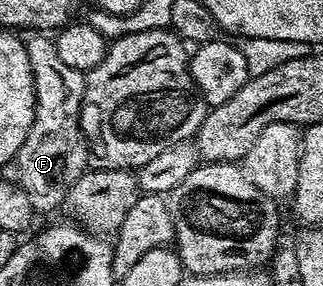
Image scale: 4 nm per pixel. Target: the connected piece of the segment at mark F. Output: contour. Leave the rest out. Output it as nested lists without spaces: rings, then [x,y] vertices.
[[[34,32],[25,39],[28,64],[34,81],[34,119],[24,144],[16,155],[16,181],[28,192],[35,212],[54,210],[66,201],[70,186],[88,169],[88,147],[82,131],[82,101],[86,75],[76,68],[68,68],[56,53],[53,37]]]

